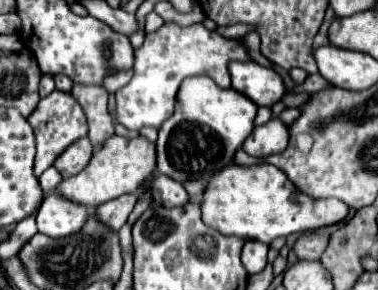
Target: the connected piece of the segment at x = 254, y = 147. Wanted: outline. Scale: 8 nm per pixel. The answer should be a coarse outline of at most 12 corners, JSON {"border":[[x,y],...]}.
{"border":[[279,118],[257,126],[243,142],[255,158],[283,152],[287,124]]}

